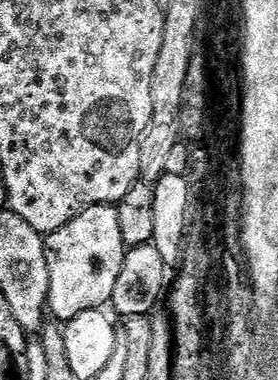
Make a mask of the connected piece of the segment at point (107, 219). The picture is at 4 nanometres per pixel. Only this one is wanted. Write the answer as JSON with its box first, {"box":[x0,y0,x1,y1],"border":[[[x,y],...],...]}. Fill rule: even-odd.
{"box":[44,206,126,320],"border":[[[115,206],[86,209],[62,225],[62,229],[47,236],[44,249],[48,252],[50,273],[48,311],[56,314],[57,320],[72,320],[86,310],[103,308],[111,300],[126,254]]]}

